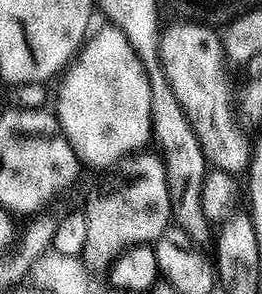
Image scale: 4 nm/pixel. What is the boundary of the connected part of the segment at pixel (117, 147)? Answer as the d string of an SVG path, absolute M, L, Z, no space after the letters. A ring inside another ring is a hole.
M115 27L107 28L100 30L98 34L95 32L85 42L73 64L65 70L61 78L62 86L58 89L58 109L56 108L62 133L74 148L79 162L83 166L95 165L98 169L110 169L118 164L121 166L127 159L141 154L149 146L146 144L150 139L152 141L152 91L145 68L121 30Z

